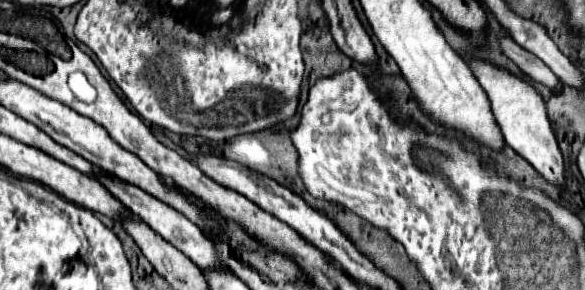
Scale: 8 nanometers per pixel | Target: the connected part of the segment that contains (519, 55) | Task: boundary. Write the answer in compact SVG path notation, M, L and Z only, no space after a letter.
M510 37L500 39L500 45L504 49L504 53L520 67L522 73L526 73L532 81L538 81L542 85L546 85L550 91L558 91L562 87L560 79L550 71L550 67L546 63L542 63L536 55L532 55L530 51L522 49L520 45L516 45L516 41L512 41Z

